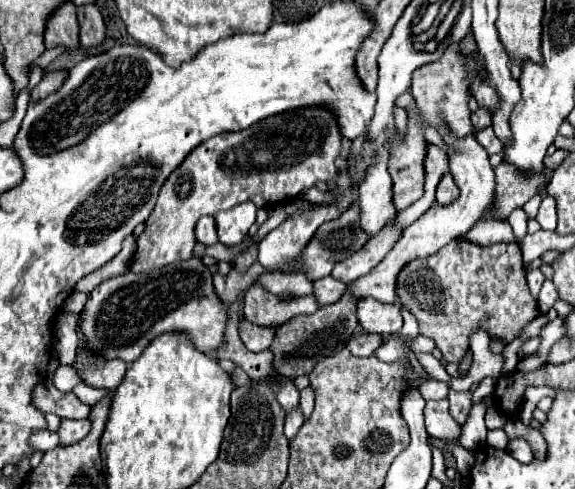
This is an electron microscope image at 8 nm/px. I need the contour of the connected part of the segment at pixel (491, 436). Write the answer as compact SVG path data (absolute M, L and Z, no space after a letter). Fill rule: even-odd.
M490 430L486 442L490 442L490 446L498 448L498 450L504 450L508 446L508 438L506 438L504 430Z

